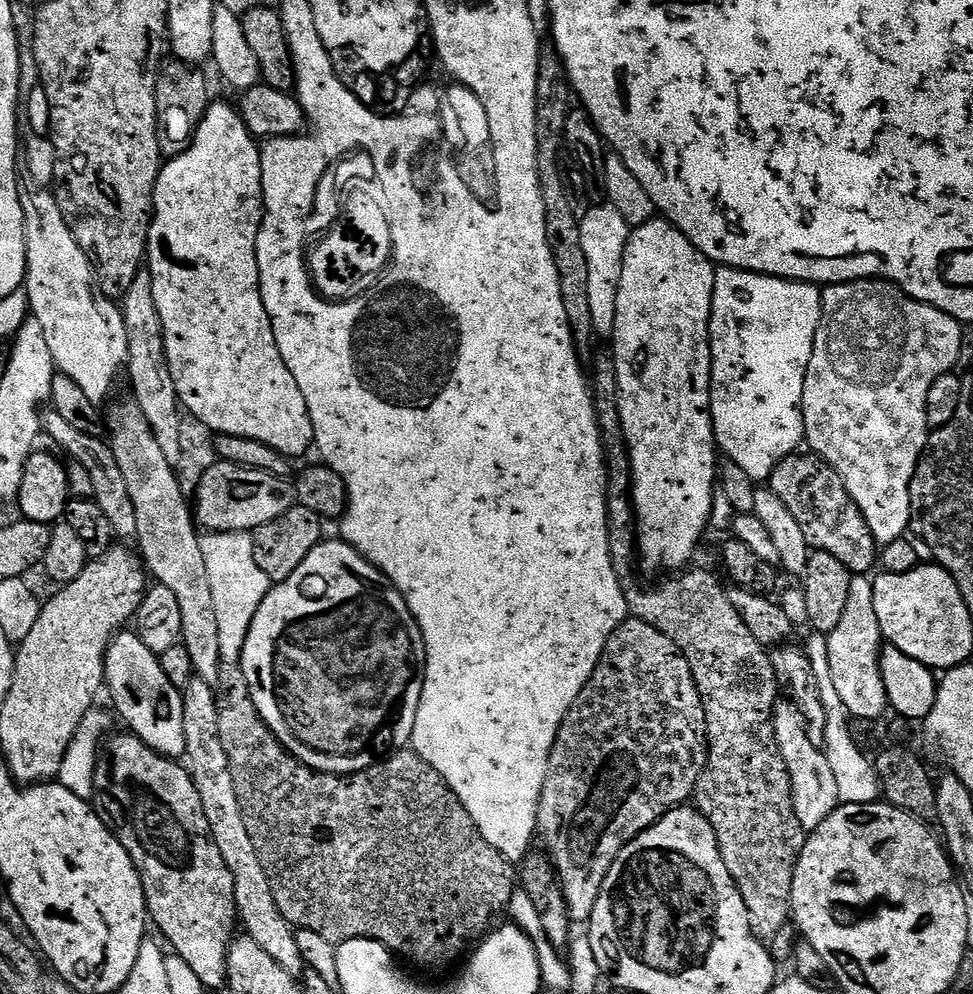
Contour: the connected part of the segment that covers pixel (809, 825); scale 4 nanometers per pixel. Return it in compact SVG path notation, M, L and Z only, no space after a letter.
M787 698L781 699L776 705L776 714L772 717L772 721L776 731L778 750L786 762L786 770L790 774L792 797L794 798L794 814L798 814L798 822L802 822L805 833L812 832L818 826L822 826L822 822L826 822L826 818L830 818L832 811L840 804L837 779L834 778L833 771L830 770L830 765L824 755L824 749L814 746L814 742L810 742L810 734L806 734L806 726L798 706L794 706L791 700Z

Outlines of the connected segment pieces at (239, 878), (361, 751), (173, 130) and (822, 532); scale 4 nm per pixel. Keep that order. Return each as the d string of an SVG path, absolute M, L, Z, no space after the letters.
M193 675L188 685L182 689L184 697L184 733L186 734L186 750L182 763L192 775L194 790L198 790L198 798L202 798L202 810L206 814L206 822L210 822L210 834L222 854L222 860L234 874L234 892L236 898L236 915L242 925L243 935L250 937L282 970L294 977L305 971L306 965L302 958L302 950L298 946L297 929L289 924L288 919L278 910L278 902L274 902L274 890L270 890L270 878L264 872L262 858L258 858L258 850L254 850L254 842L250 842L250 830L246 830L246 818L242 818L242 806L238 806L238 790L234 786L234 774L230 774L230 762L226 758L226 749L222 747L222 734L218 734L218 693L213 685L205 682L198 675Z
M342 538L325 539L310 554L306 554L306 562L290 574L281 584L272 584L268 589L262 606L258 606L258 614L254 614L254 622L250 622L250 634L246 638L244 653L240 656L239 665L246 674L246 682L250 686L250 698L254 698L254 706L258 714L266 722L268 729L275 734L278 742L292 756L307 768L316 772L331 772L334 776L351 776L377 763L381 758L409 747L414 718L418 714L418 702L422 698L424 671L426 670L426 646L424 635L410 614L410 606L402 598L398 589L388 583L387 578L360 551L350 546Z
M175 58L169 59L169 61L169 64L161 63L159 65L156 77L156 133L158 134L160 154L164 158L180 156L192 145L192 140L196 137L198 126L210 103L208 80L200 73L201 69L191 64L183 64L181 60Z
M815 454L800 455L785 456L774 466L770 481L772 492L786 502L786 510L790 510L798 526L802 526L809 549L834 554L853 574L871 573L878 545L862 510L858 510L854 498L850 498L850 490L846 490L842 478L825 460Z

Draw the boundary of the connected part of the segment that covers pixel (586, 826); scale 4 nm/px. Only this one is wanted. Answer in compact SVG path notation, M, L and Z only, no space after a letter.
M635 618L624 620L610 634L594 674L562 718L538 802L538 840L544 843L543 851L552 857L556 867L569 921L591 920L602 882L606 882L618 854L638 834L695 793L707 762L706 714L690 662L662 630L654 630L654 626Z

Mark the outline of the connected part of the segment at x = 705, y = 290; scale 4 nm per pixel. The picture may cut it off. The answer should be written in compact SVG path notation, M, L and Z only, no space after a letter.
M654 218L642 226L631 229L626 242L626 254L622 258L622 278L614 290L616 313L612 316L612 345L610 351L616 357L618 390L620 391L620 421L624 437L628 443L628 453L632 463L632 507L634 523L638 533L638 556L648 566L680 570L692 556L692 551L700 544L704 536L704 527L712 516L712 495L718 492L718 449L716 435L712 429L712 346L708 342L708 323L712 313L712 294L716 268L712 261L679 232L674 225L663 218Z

